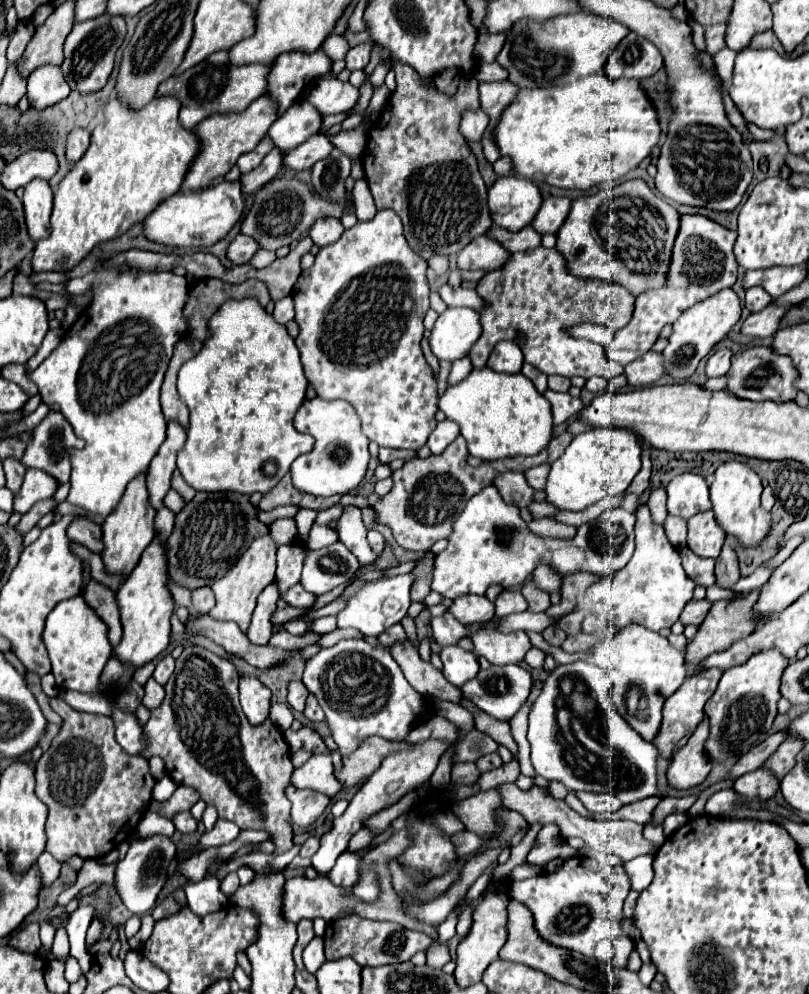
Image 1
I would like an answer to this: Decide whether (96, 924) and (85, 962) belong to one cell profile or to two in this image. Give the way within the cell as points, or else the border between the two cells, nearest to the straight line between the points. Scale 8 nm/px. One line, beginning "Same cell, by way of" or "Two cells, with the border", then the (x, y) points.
Two cells, with the border (88, 950), (86, 948), (87, 931), (90, 927), (90, 922), (92, 922), (92, 920), (95, 917)

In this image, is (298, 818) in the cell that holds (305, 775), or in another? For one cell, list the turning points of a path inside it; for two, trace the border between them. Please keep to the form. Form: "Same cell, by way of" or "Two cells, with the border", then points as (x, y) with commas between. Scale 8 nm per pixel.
Two cells, with the border (291, 781), (293, 781), (293, 783), (298, 788), (316, 790), (316, 792), (321, 792), (324, 793), (326, 796), (331, 797)

